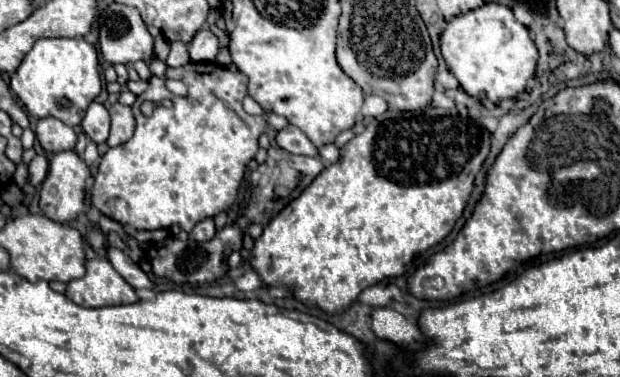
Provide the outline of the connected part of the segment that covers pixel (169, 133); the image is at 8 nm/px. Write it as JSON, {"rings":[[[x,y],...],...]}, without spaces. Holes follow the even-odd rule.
{"rings":[[[188,63],[178,69],[168,67],[164,77],[150,77],[148,81],[150,87],[142,95],[138,95],[136,103],[132,105],[136,117],[134,137],[118,147],[110,147],[102,155],[98,173],[94,177],[94,185],[90,187],[90,197],[88,197],[90,207],[98,209],[102,215],[110,217],[112,221],[118,221],[120,225],[136,231],[164,229],[170,225],[180,225],[184,231],[190,231],[198,221],[230,209],[230,205],[236,199],[246,165],[250,159],[254,159],[258,151],[258,137],[266,129],[266,117],[242,119],[222,99],[210,93],[202,85],[202,73],[198,71],[212,71],[212,69],[222,69],[222,67],[210,63]],[[166,79],[182,81],[188,87],[188,95],[186,97],[172,95],[166,89]],[[162,99],[172,99],[174,101],[172,109],[164,109],[158,105],[152,115],[148,117],[142,115],[140,105],[144,101],[160,103]]]}

